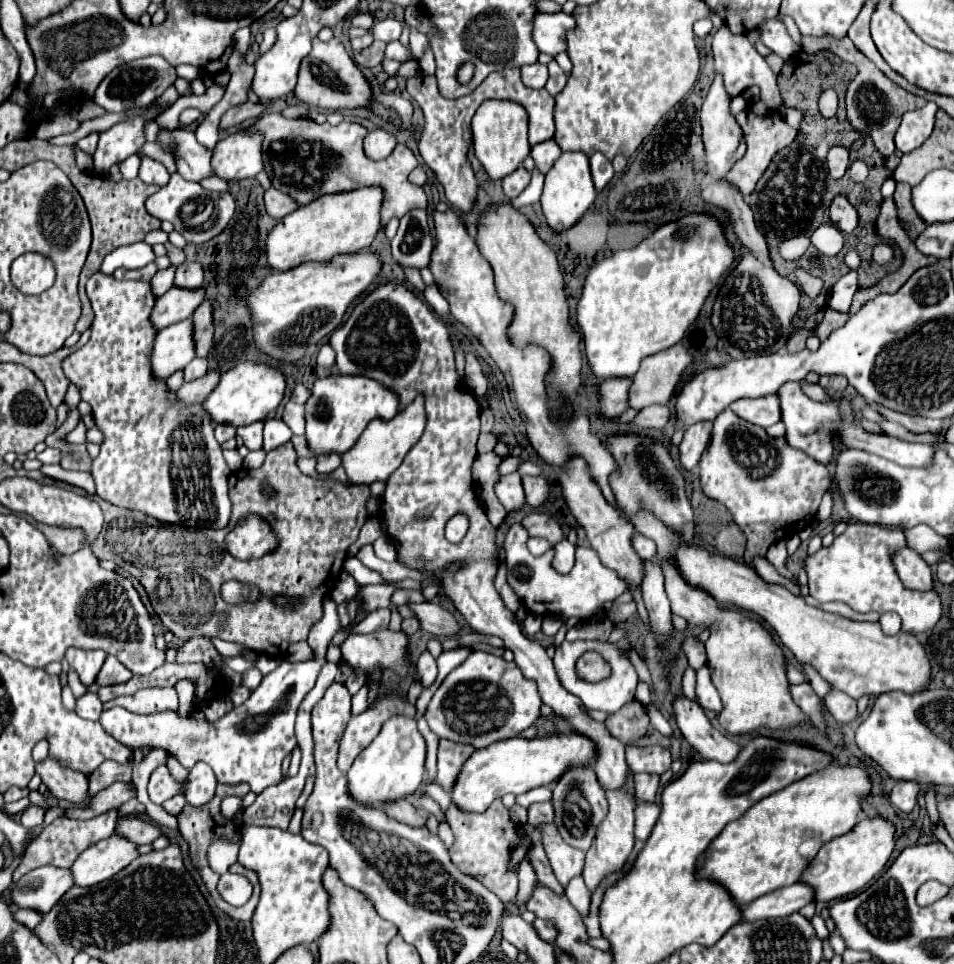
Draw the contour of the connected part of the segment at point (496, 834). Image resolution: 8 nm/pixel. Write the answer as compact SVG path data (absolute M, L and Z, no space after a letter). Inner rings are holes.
M494 800L488 812L482 814L466 814L458 808L448 808L448 824L454 832L454 846L450 848L450 858L468 876L480 876L480 882L488 886L502 902L514 902L518 892L516 872L506 868L510 852L522 842L522 828L518 824L510 824L508 810L502 806L502 800Z

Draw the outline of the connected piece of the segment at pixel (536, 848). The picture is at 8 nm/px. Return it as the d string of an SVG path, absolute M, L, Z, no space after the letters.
M532 844L532 848L528 850L526 858L530 860L530 864L532 864L532 868L534 868L538 880L540 880L544 886L552 888L552 890L558 892L558 894L564 894L562 884L556 880L552 868L550 868L550 864L548 864L548 858L546 858L546 852L544 852L542 844Z

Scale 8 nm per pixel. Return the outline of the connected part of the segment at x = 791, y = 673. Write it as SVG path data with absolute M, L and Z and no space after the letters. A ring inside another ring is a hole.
M786 659L786 673L790 684L802 684L802 682L806 682L806 676L804 676L800 669L796 668L788 659Z

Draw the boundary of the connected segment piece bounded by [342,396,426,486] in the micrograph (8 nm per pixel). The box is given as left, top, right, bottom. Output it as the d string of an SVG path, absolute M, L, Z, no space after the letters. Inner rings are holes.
M418 396L404 412L396 414L394 420L388 420L388 422L372 420L372 424L366 426L360 440L354 444L352 452L342 456L342 466L346 470L348 484L350 486L356 486L356 484L370 486L372 482L386 480L386 476L392 474L402 464L404 456L416 444L424 426L426 426L426 414L424 414L424 398L422 396Z

